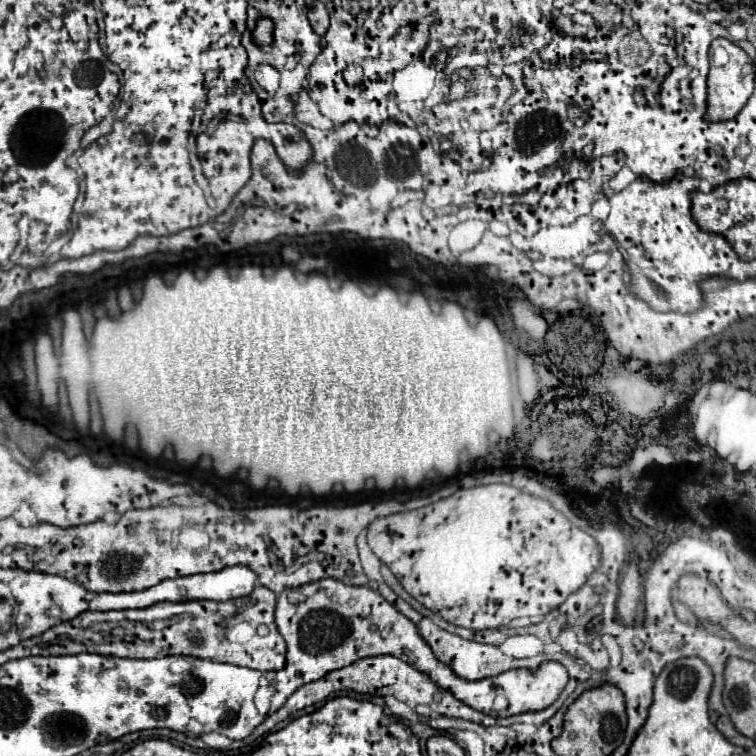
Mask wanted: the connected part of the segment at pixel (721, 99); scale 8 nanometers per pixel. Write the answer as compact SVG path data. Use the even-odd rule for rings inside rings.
M727 38L713 40L709 52L715 52L715 48L719 48L719 46L725 48L725 52L729 54L729 60L723 66L715 66L713 60L711 60L711 70L709 70L709 78L707 78L707 86L709 86L707 120L711 120L711 122L735 118L737 112L747 104L747 100L753 92L753 82L755 82L755 64L753 64L753 60L739 46L729 42Z

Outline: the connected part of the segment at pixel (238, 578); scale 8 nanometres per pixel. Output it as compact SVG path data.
M229 566L219 572L177 578L177 588L207 600L233 600L249 596L255 586L255 572L249 566Z

